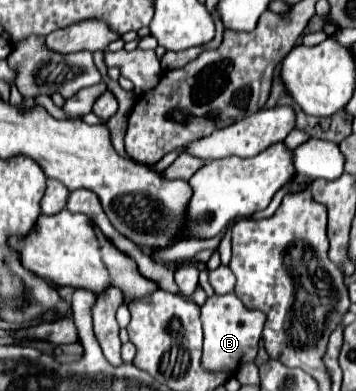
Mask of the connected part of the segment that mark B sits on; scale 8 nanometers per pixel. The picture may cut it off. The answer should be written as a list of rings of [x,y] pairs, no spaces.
[[[234,293],[214,295],[202,305],[202,325],[204,325],[204,353],[202,367],[212,373],[236,375],[242,365],[254,363],[258,355],[258,343],[262,339],[266,315],[258,309],[248,309]]]

